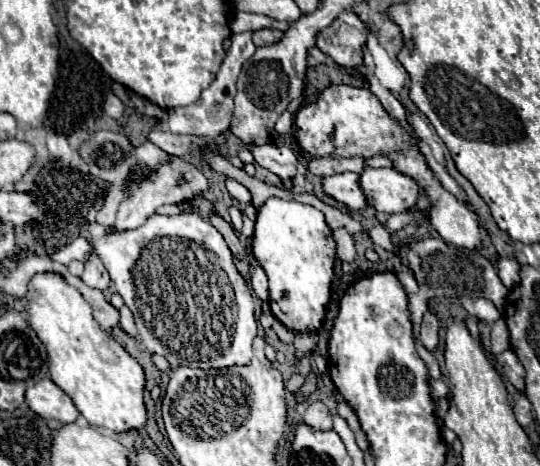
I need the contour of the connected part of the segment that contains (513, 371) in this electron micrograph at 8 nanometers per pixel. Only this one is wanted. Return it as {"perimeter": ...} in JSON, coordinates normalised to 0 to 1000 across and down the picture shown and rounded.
{"perimeter":[[[933,751],[930,760],[922,760],[922,777],[930,781],[930,794],[933,794],[937,815],[956,837],[970,837],[970,785],[956,768],[956,760],[948,751]]]}

